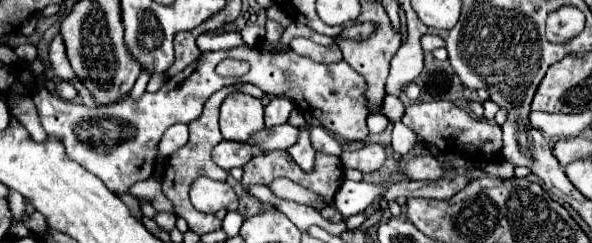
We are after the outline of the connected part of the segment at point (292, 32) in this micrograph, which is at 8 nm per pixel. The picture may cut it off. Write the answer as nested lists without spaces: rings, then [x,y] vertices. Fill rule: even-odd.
[[[293,22],[289,28],[285,28],[281,42],[289,46],[289,42],[291,42],[293,38],[297,38],[297,36],[309,38],[309,40],[313,40],[313,42],[321,44],[321,46],[333,46],[333,44],[337,44],[337,40],[335,40],[335,38],[327,38],[327,36],[321,36],[321,34],[313,32],[311,28],[307,28],[307,26],[303,26],[303,24],[297,24],[297,22]]]

